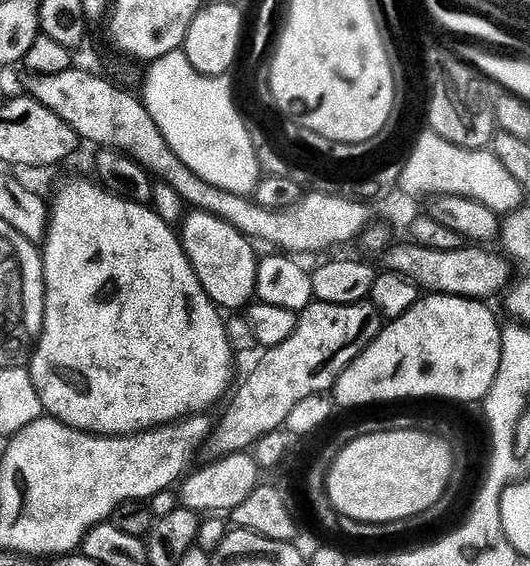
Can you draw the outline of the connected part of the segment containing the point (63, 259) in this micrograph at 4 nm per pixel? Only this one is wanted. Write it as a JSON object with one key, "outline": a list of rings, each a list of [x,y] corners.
{"outline":[[[90,181],[71,182],[61,187],[55,203],[52,201],[49,206],[49,229],[41,250],[43,287],[47,289],[47,299],[43,302],[43,332],[29,358],[31,379],[37,388],[37,396],[41,396],[44,411],[56,422],[63,422],[84,434],[100,436],[138,434],[144,430],[154,430],[157,426],[166,426],[169,422],[177,422],[192,414],[210,411],[210,406],[226,392],[231,382],[233,351],[227,339],[227,327],[220,307],[203,291],[203,285],[197,280],[191,262],[183,251],[180,235],[171,231],[174,229],[169,223],[155,213],[150,205],[131,202],[111,193],[98,181]]]}

